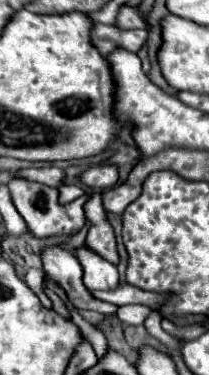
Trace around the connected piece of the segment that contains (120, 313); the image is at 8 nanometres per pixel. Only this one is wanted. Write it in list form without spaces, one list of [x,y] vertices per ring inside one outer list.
[[[121,306],[117,310],[117,318],[125,324],[135,324],[135,322],[143,322],[149,316],[151,308],[147,306]]]

